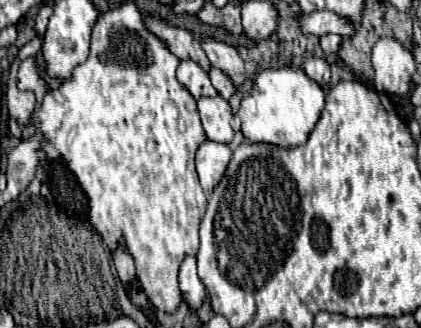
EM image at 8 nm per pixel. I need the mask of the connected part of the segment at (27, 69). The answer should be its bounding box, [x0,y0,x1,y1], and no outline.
[19,61,47,103]

